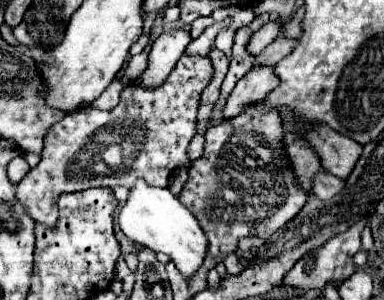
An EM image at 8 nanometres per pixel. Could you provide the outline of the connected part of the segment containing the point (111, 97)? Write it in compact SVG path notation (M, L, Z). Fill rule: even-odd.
M117 77L117 79L113 79L111 81L111 85L103 91L103 95L101 97L97 97L93 103L91 103L91 107L99 107L99 109L113 109L117 103L119 103L119 95L121 95L121 91L123 91L123 81Z

